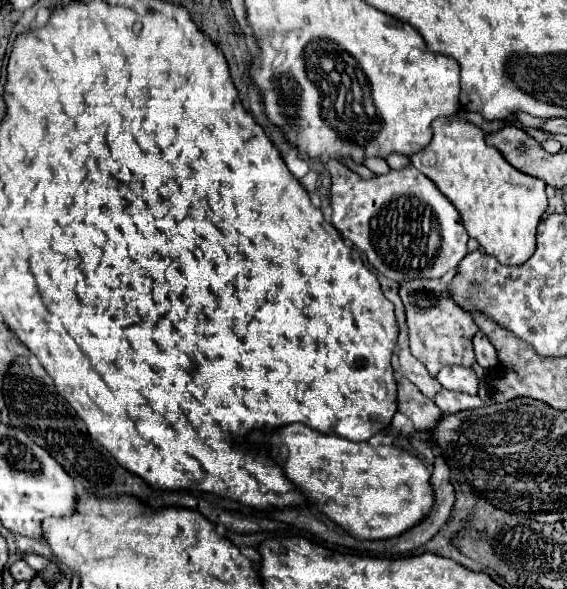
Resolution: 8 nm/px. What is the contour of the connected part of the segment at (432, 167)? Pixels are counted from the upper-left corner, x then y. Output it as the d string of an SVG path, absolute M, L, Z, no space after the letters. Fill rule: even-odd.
M457 114L451 118L437 118L431 128L431 144L411 154L411 164L459 210L469 238L475 238L485 254L495 256L507 266L527 262L535 252L537 224L547 210L545 182L517 172L497 148L485 144L485 132L481 128Z

